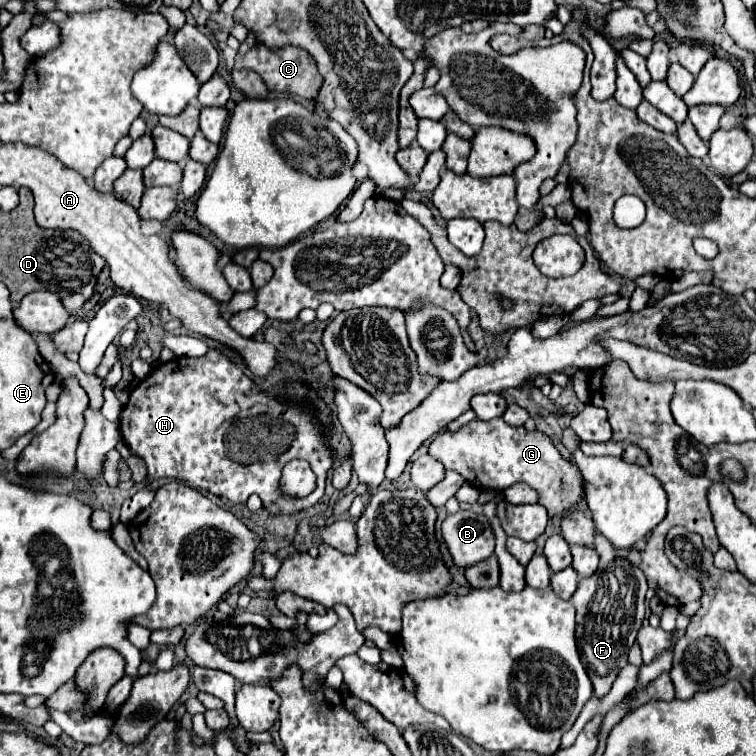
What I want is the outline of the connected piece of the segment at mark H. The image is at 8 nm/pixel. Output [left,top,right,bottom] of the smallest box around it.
[120,349,332,515]

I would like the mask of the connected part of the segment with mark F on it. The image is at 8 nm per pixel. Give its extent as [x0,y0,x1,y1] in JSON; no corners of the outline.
[572,557,648,697]

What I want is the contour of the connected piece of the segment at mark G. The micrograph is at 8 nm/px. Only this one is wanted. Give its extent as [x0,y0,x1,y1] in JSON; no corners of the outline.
[428,419,584,515]

